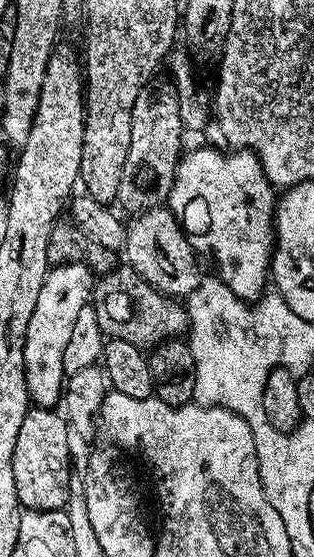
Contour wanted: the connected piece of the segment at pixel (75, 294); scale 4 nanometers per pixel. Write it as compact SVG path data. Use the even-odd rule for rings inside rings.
M78 261L49 268L42 283L42 291L38 291L38 301L34 303L34 313L30 315L24 340L24 374L33 406L51 409L61 400L66 380L62 351L66 351L66 343L70 339L70 330L74 328L78 311L82 311L82 307L93 300L93 284L92 270Z

